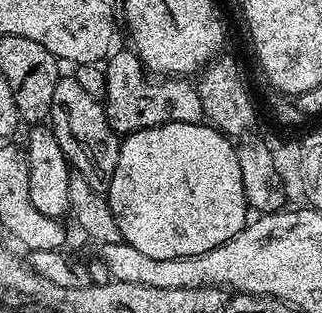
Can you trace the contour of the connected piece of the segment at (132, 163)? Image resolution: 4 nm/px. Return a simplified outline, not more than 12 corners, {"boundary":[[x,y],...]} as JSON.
{"boundary":[[207,123],[136,129],[105,194],[153,259],[237,236],[236,146]]}

